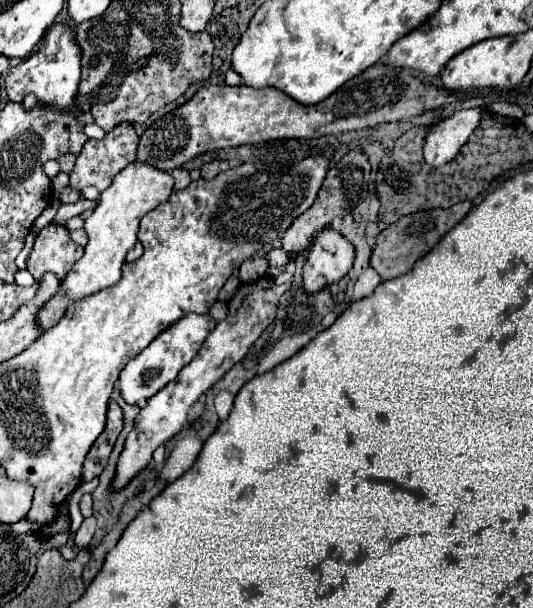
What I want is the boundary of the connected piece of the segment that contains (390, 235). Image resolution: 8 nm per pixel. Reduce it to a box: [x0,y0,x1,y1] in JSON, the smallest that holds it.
[370,201,472,279]

